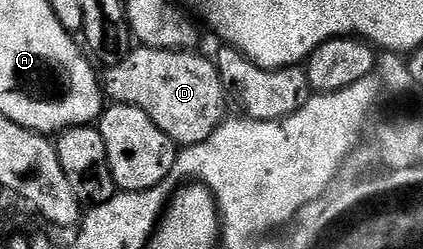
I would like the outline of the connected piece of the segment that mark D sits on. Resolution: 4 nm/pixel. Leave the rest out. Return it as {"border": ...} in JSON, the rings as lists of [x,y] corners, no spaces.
{"border":[[[135,46],[116,65],[104,71],[104,95],[115,104],[138,106],[177,145],[191,147],[206,141],[227,118],[228,100],[217,62],[197,55],[197,50],[162,51]]]}

